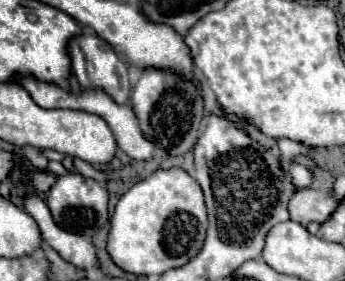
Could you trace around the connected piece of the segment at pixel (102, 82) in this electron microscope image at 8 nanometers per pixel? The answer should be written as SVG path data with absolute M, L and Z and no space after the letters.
M78 34L68 42L68 56L72 64L72 72L78 78L80 86L92 86L92 88L102 88L108 92L116 102L126 104L130 98L130 82L128 82L128 72L126 64L118 58L116 50L104 42L96 34Z

